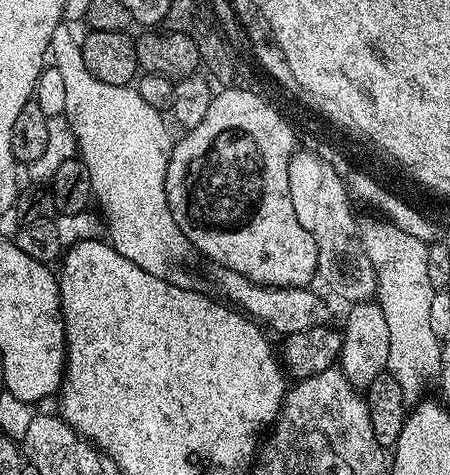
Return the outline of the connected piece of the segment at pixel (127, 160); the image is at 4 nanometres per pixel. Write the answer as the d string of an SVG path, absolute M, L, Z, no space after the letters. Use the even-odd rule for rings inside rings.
M61 23L50 39L50 64L58 67L66 87L63 116L68 118L76 136L78 156L86 163L86 171L90 171L92 196L95 204L100 204L104 221L108 224L107 240L118 251L118 255L126 255L126 259L130 259L130 263L138 263L142 271L165 277L175 285L187 286L188 277L180 270L179 261L190 253L190 246L186 235L182 235L182 227L174 223L174 215L166 199L166 171L174 137L168 134L168 129L164 126L165 114L150 107L150 103L146 103L146 99L142 99L142 95L138 95L134 87L102 83L102 79L90 75L86 59L82 59L81 42L67 28L71 29L67 24Z

